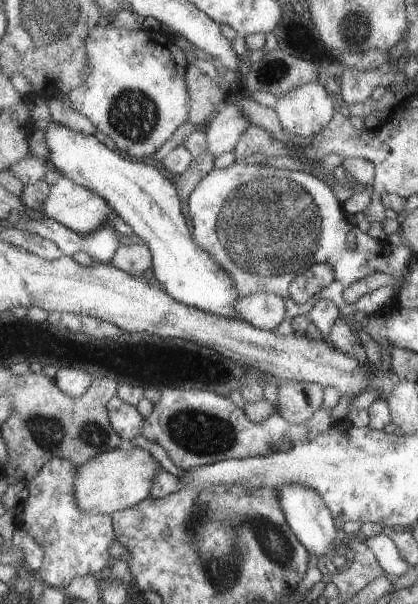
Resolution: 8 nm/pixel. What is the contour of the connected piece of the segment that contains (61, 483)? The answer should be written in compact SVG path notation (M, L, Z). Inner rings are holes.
M54 458L26 485L29 495L17 508L16 525L24 528L26 534L30 534L33 540L42 546L43 560L41 566L36 570L39 576L47 585L56 588L66 588L76 576L86 576L91 574L95 577L98 572L102 572L106 566L113 563L110 556L110 546L116 540L115 527L113 526L113 515L111 514L92 514L80 510L76 502L76 476L79 474L80 467L75 462L68 459Z

